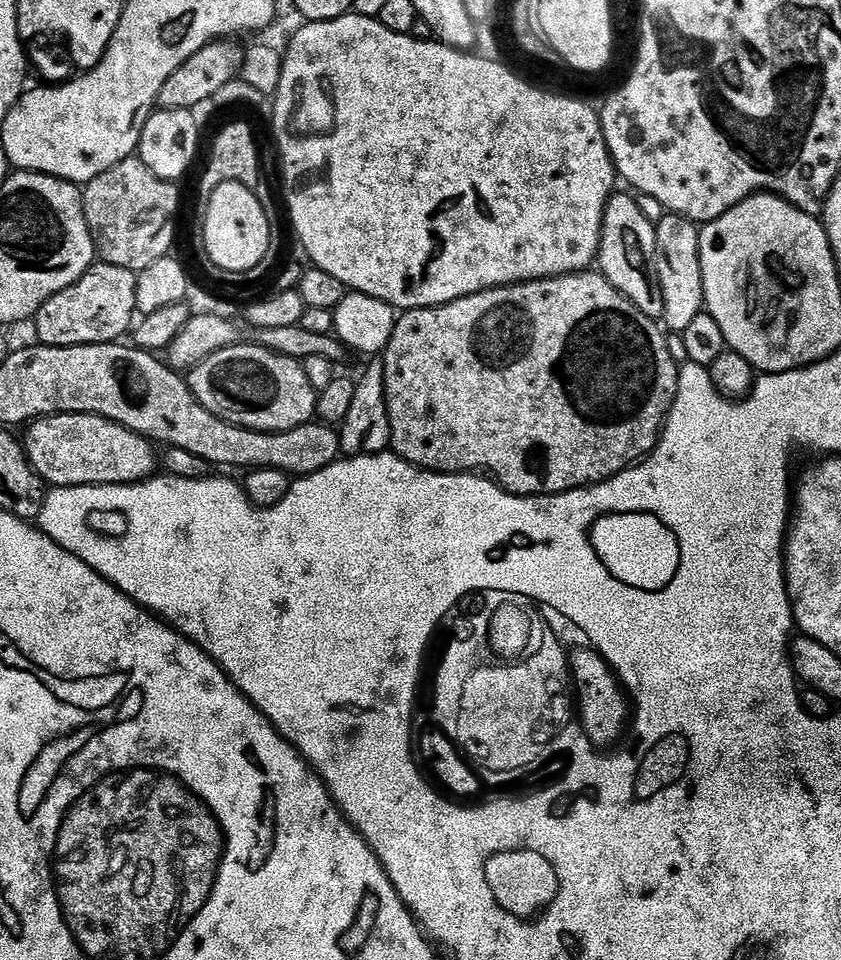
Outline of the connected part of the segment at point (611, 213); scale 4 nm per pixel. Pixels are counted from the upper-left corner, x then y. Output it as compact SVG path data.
M613 194L604 211L604 229L600 235L599 271L644 316L659 321L664 314L664 299L656 281L656 225L638 210L636 196Z

